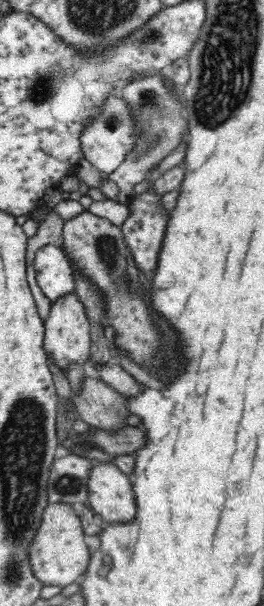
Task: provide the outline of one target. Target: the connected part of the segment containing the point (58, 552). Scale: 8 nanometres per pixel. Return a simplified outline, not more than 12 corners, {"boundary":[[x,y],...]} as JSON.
{"boundary":[[49,503],[33,571],[45,585],[84,576],[91,554],[69,503]]}

